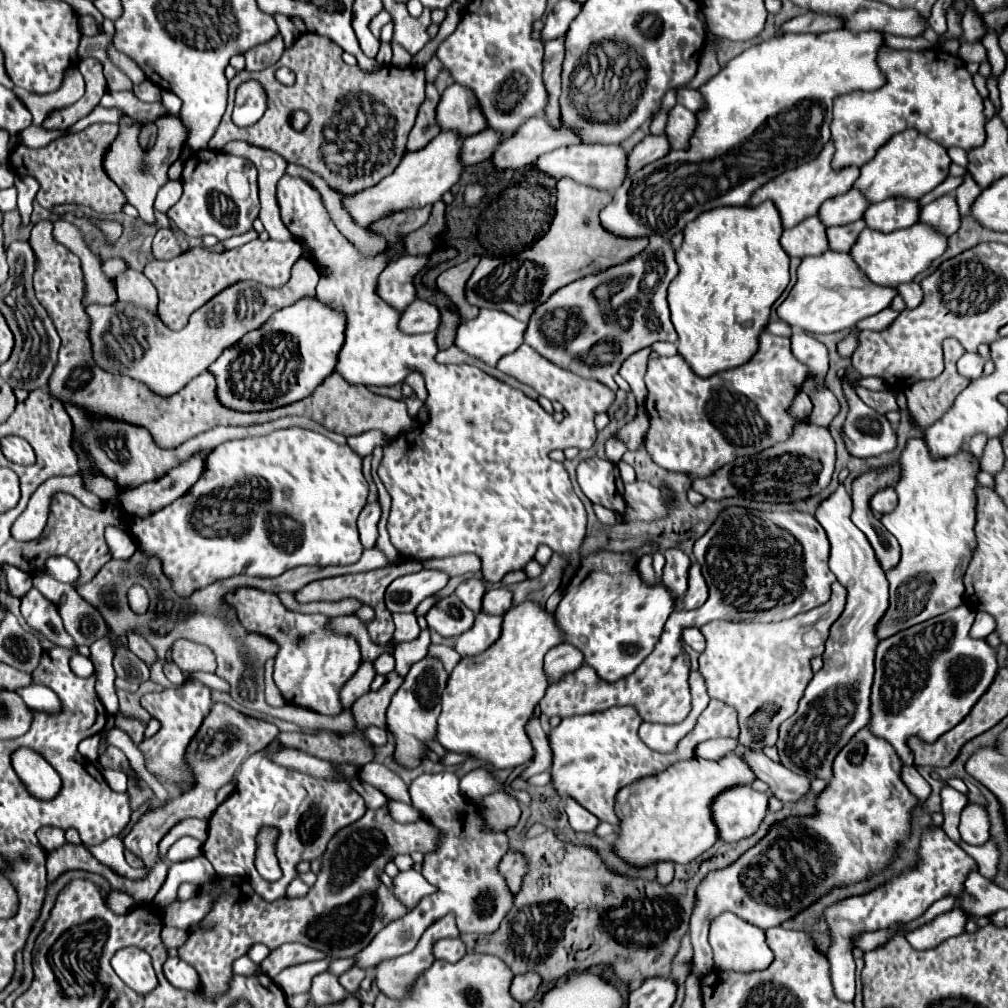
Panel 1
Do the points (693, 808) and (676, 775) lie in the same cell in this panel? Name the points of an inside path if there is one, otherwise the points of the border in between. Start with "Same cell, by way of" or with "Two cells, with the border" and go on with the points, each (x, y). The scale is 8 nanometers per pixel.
Same cell, by way of (678, 798)

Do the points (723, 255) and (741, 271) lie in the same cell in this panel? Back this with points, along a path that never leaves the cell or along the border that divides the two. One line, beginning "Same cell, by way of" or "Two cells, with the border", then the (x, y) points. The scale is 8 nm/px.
Same cell, by way of (738, 266)

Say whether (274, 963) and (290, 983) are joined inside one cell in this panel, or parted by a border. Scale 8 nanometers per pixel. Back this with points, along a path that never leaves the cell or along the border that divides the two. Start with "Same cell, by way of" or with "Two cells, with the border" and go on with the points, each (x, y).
Two cells, with the border (274, 979), (285, 968), (301, 965), (305, 962), (312, 962), (313, 960), (322, 960), (326, 957)

